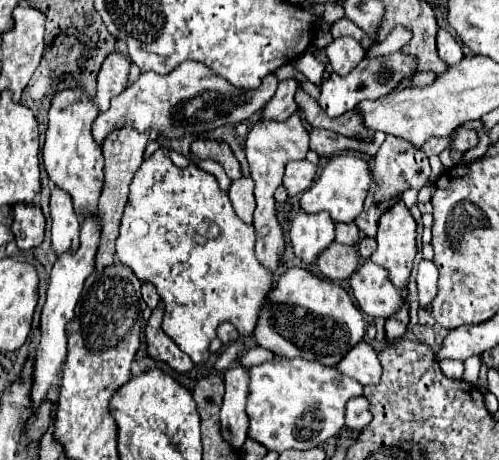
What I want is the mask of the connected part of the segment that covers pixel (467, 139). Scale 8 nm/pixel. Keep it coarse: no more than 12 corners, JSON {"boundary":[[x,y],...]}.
{"boundary":[[465,126],[451,132],[449,150],[477,146],[477,132]]}

